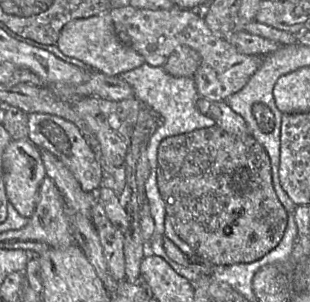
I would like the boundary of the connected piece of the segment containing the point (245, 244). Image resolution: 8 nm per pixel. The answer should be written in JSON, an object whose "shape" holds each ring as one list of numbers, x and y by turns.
{"shape":[[214,125,169,137,158,146,157,162,157,184,166,217,195,255,216,266,251,263,281,241,288,223,288,212,274,190,270,158,251,134,235,135]]}

